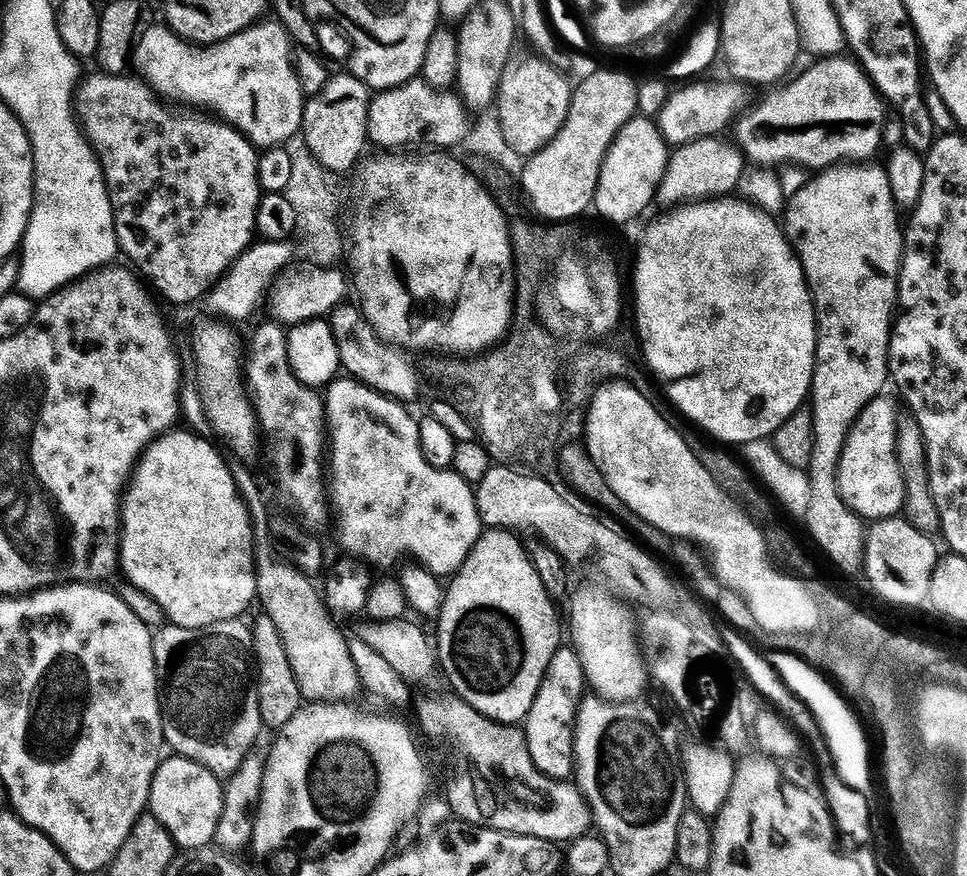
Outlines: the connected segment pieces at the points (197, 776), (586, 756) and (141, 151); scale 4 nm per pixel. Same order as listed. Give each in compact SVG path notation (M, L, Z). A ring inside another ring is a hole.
M173 755L171 759L163 761L162 771L156 778L154 785L154 815L160 820L165 830L172 835L177 847L200 850L219 835L219 822L223 818L224 812L225 785L222 783L221 777L214 775L210 770L206 770L204 764L187 760L185 756Z
M593 692L585 693L583 699L579 701L579 714L576 716L576 725L572 735L572 757L574 767L574 784L577 791L586 798L589 806L598 820L598 830L619 830L627 827L620 819L617 812L605 800L604 792L600 786L600 754L603 751L603 743L607 730L615 727L619 722L624 722L638 714L638 710L633 703L624 702L617 704L604 700Z
M101 70L94 72L89 80L87 77L79 85L78 119L84 129L85 136L88 137L88 143L96 149L96 155L99 156L100 164L104 168L104 180L108 183L108 197L110 198L112 209L116 215L116 237L120 243L120 252L123 255L128 255L133 260L131 263L145 277L148 275L152 279L153 285L151 284L151 287L153 289L156 287L170 303L192 304L195 300L202 299L203 296L205 299L209 295L213 285L249 249L254 240L252 236L255 237L257 235L256 211L260 205L260 197L262 195L260 179L258 178L260 156L258 155L257 149L243 134L237 132L230 124L225 124L210 118L204 118L208 120L187 120L184 116L171 116L163 108L165 105L151 91L143 90L144 92L132 92L133 77L131 75L108 76L107 73Z

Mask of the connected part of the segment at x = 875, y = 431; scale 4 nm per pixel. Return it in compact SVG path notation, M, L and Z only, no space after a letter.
M886 397L875 398L861 412L840 456L840 493L853 512L868 522L895 519L905 509L907 498L906 478L897 459L898 418L892 416L892 402Z

